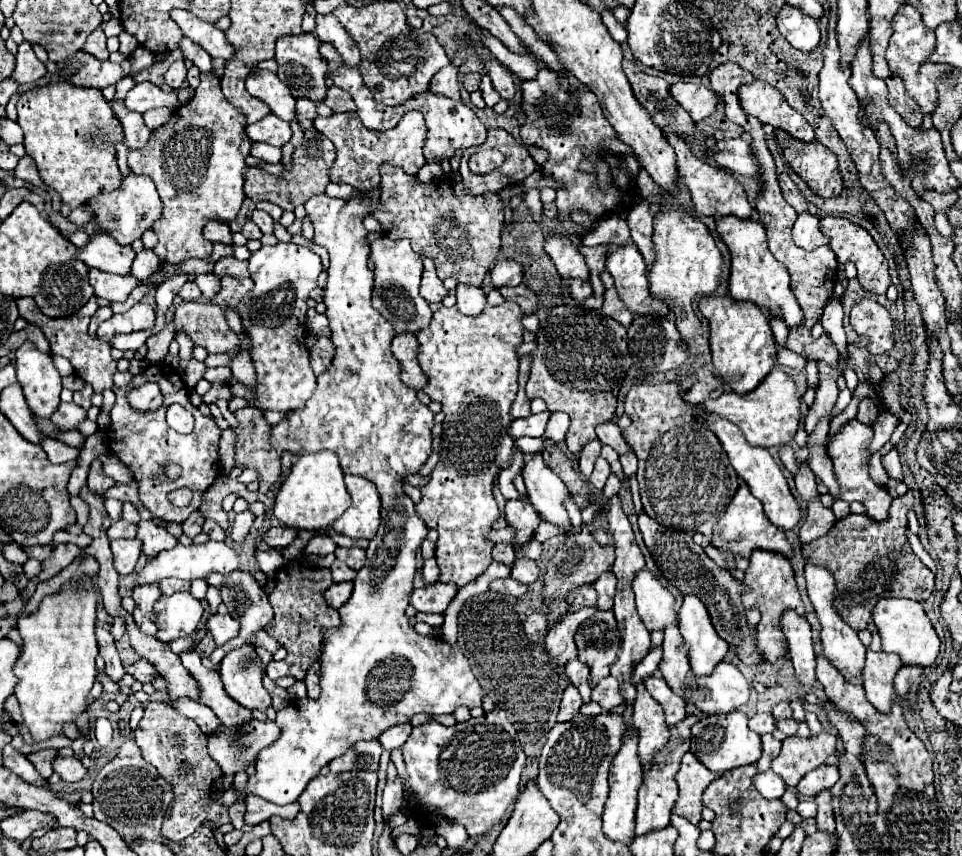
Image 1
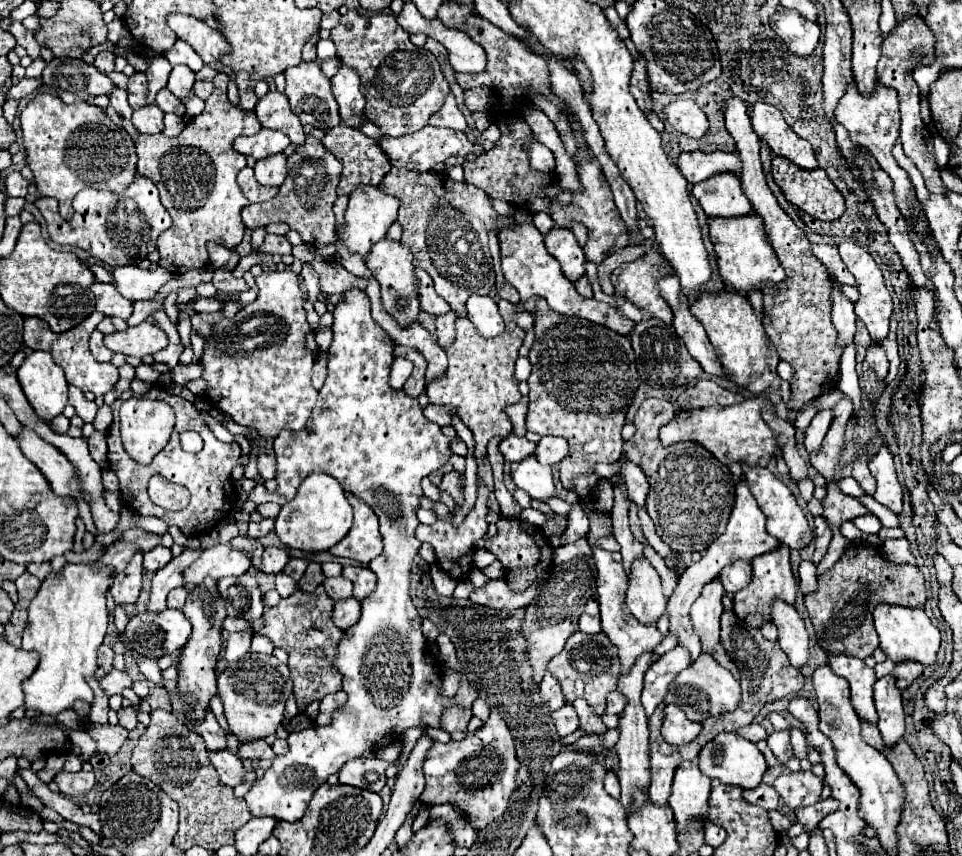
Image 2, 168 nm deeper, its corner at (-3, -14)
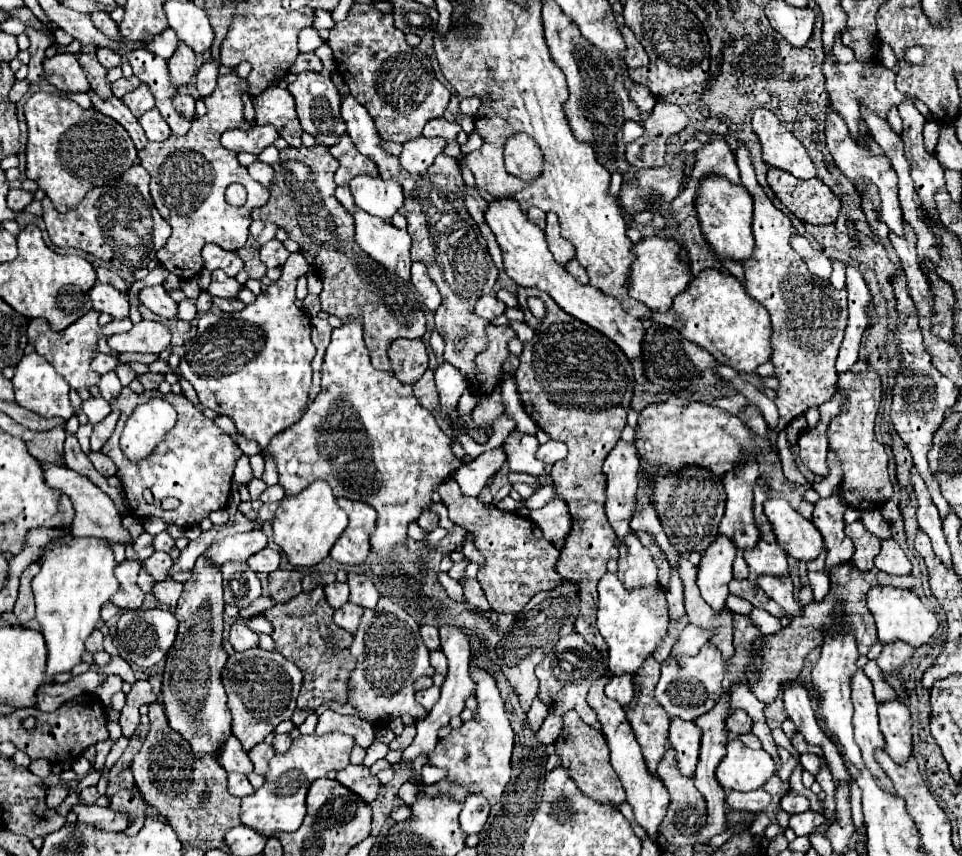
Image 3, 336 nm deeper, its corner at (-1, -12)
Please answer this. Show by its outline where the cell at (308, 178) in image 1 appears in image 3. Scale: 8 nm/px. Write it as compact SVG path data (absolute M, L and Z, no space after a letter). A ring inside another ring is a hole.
M315 144L311 148L301 146L301 148L285 148L285 150L281 150L281 160L273 166L275 184L271 188L271 196L269 196L265 206L255 208L251 212L251 218L253 220L273 222L273 224L277 224L277 226L287 230L289 238L299 244L301 254L317 270L317 276L323 282L323 292L319 294L321 308L327 314L333 314L333 316L341 318L343 322L347 322L349 318L361 320L363 338L365 338L365 344L369 346L369 354L371 354L371 364L377 370L393 372L393 366L391 366L389 356L387 356L387 350L389 350L391 342L395 342L397 338L413 338L413 340L421 338L425 334L425 312L421 308L419 296L413 290L413 286L403 284L401 278L397 278L395 274L391 274L385 268L381 268L367 254L363 254L359 250L359 246L355 244L355 238L353 238L355 236L353 216L347 214L347 210L335 198L333 174L337 170L337 166L339 166L337 158L333 158L329 154L329 150L325 146L321 146L321 144Z

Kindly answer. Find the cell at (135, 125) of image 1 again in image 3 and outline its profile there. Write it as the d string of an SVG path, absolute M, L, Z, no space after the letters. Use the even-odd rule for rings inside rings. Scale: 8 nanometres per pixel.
M79 54L79 62L81 62L81 66L85 68L85 72L89 76L89 82L91 82L93 92L99 94L101 98L111 98L113 96L111 84L105 82L107 70L97 62L97 58L91 56L91 54Z

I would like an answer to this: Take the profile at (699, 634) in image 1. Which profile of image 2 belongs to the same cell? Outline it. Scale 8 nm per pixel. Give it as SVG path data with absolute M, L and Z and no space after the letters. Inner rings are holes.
M715 578L709 584L705 584L701 596L691 606L691 622L701 638L703 652L709 652L719 644L719 620L723 614L723 604L721 604L723 596L725 588L721 580Z

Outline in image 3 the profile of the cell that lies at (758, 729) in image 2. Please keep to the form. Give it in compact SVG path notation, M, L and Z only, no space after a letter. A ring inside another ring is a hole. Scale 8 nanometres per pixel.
M733 710L733 714L727 718L727 728L731 732L731 736L741 736L741 734L747 734L751 732L751 718L747 716L745 710Z

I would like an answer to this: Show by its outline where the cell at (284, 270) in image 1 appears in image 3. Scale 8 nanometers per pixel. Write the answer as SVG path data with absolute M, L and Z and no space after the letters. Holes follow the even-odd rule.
M300 252L290 254L281 269L281 278L267 286L267 292L257 296L251 306L245 306L241 312L227 316L221 320L221 312L205 312L199 318L195 340L185 342L185 354L181 356L179 370L185 380L189 380L199 396L199 402L217 414L229 416L237 430L255 440L261 446L261 454L265 458L263 480L267 486L277 484L277 464L273 462L267 446L273 436L299 422L307 404L309 404L309 388L311 388L311 360L315 356L315 346L311 344L311 320L303 310L295 306L295 282L297 276L307 273L308 263Z

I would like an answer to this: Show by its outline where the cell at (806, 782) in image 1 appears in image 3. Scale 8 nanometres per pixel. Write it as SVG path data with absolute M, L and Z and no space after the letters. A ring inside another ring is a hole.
M807 810L807 812L801 812L801 814L793 814L789 818L789 828L797 836L809 836L813 832L813 828L819 826L819 824L823 824L823 822L825 822L825 816L821 812Z

